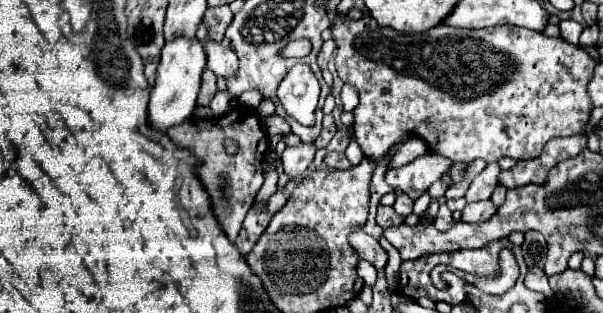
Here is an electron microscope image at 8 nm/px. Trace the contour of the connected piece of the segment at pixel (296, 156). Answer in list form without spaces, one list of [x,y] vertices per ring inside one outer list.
[[[300,143],[296,147],[286,147],[282,153],[282,167],[284,171],[294,179],[300,173],[304,173],[308,169],[308,165],[312,163],[316,153],[316,145],[314,143]]]

